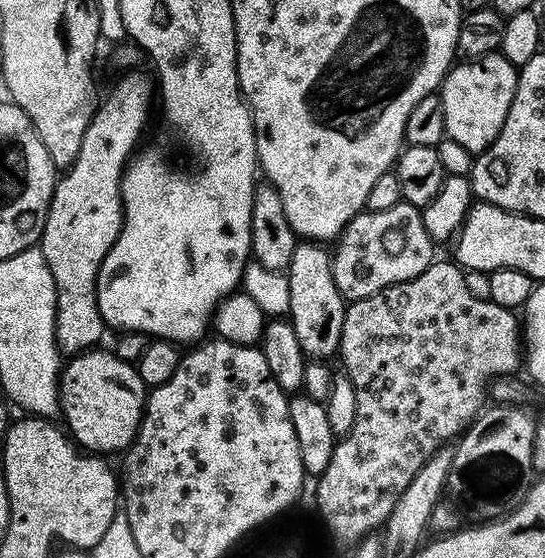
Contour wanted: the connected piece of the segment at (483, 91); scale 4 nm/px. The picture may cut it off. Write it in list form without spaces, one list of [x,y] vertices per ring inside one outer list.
[[[501,51],[482,56],[479,60],[455,63],[440,85],[447,137],[460,142],[464,150],[475,154],[492,146],[504,126],[504,118],[508,118],[512,98],[516,98],[517,85],[518,68],[508,62]]]

